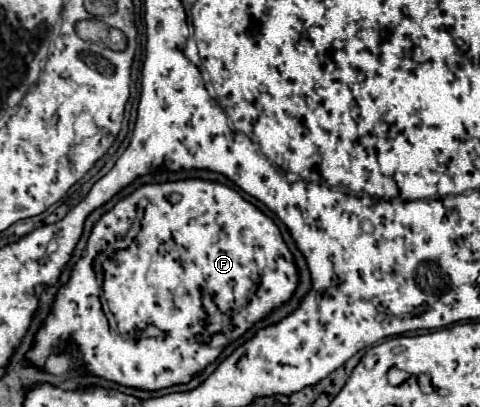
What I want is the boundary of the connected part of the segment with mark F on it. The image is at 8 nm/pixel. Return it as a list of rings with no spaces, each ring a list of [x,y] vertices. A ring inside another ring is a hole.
[[[203,179],[143,185],[121,199],[95,223],[87,243],[87,255],[77,261],[69,283],[61,287],[53,303],[53,313],[37,331],[35,345],[27,357],[31,363],[39,365],[39,361],[47,359],[53,343],[73,335],[73,343],[85,353],[83,361],[87,363],[87,369],[103,379],[147,391],[187,383],[221,353],[219,349],[207,347],[205,339],[201,339],[207,327],[207,313],[201,303],[203,291],[209,291],[221,309],[233,311],[233,339],[241,337],[253,323],[293,295],[297,287],[297,269],[289,249],[281,243],[283,239],[277,225],[227,185]],[[131,227],[139,227],[133,243],[107,257],[99,273],[95,269],[95,259],[99,259],[113,243],[125,239]],[[149,325],[161,333],[145,333]]]

